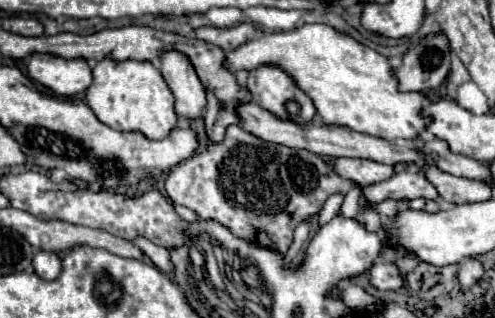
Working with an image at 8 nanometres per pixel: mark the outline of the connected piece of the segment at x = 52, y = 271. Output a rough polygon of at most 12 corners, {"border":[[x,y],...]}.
{"border":[[38,250],[32,264],[44,280],[56,280],[62,260],[54,252]]}

